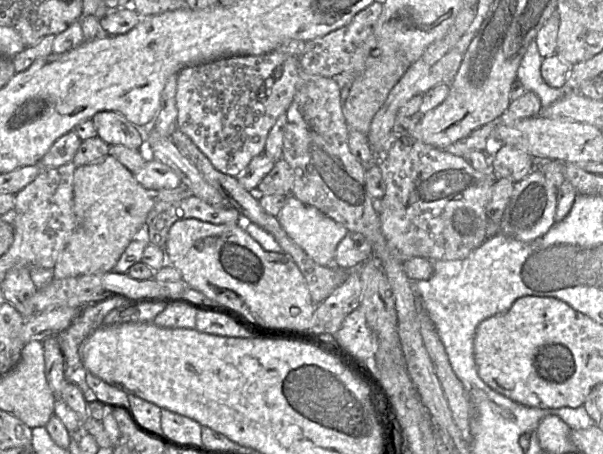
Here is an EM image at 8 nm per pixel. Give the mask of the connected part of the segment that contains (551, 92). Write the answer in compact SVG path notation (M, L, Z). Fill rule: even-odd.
M533 40L521 60L516 79L523 84L526 91L534 92L540 99L541 107L546 108L571 90L566 87L550 87L541 76L542 61L543 57L538 51L536 41Z

